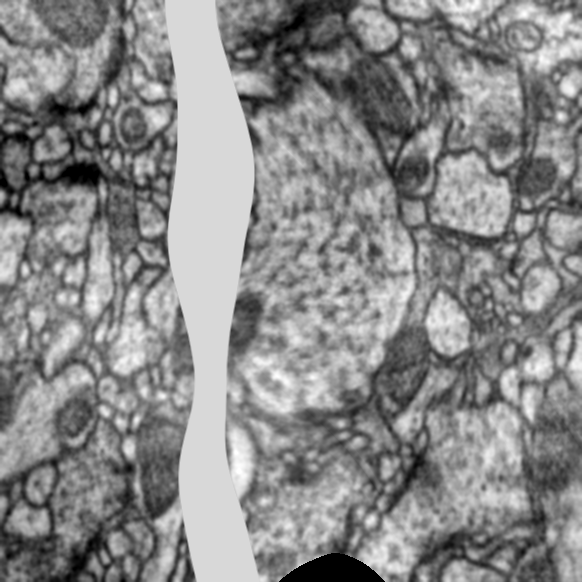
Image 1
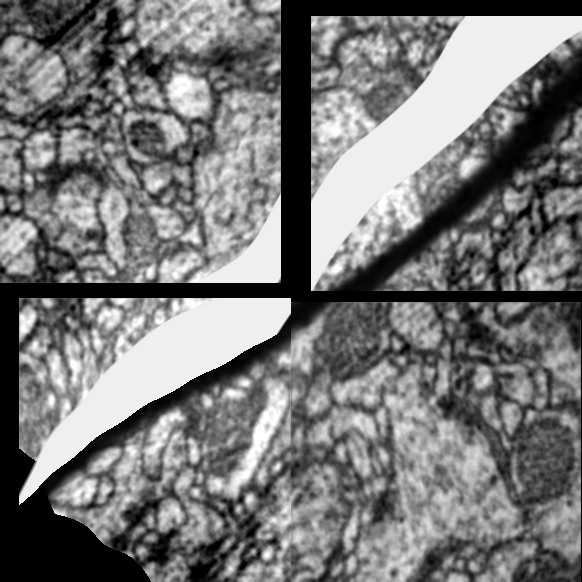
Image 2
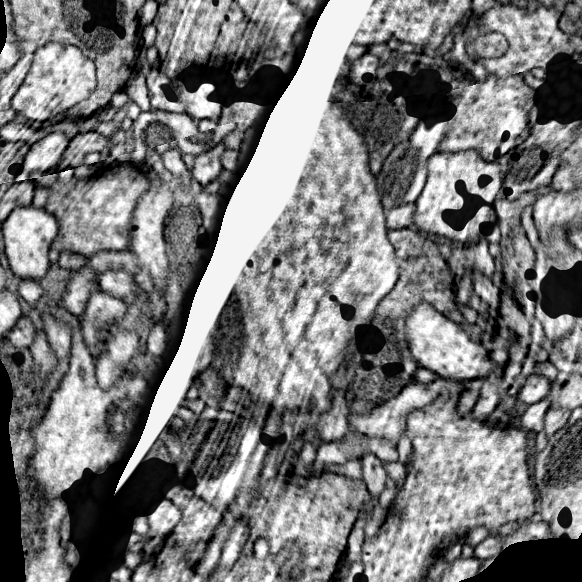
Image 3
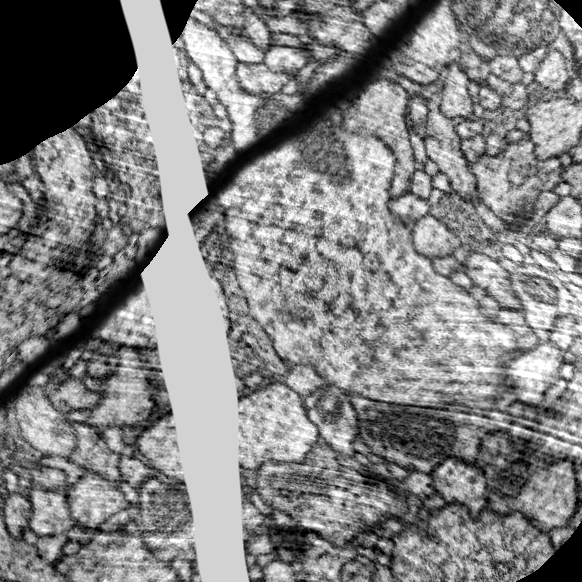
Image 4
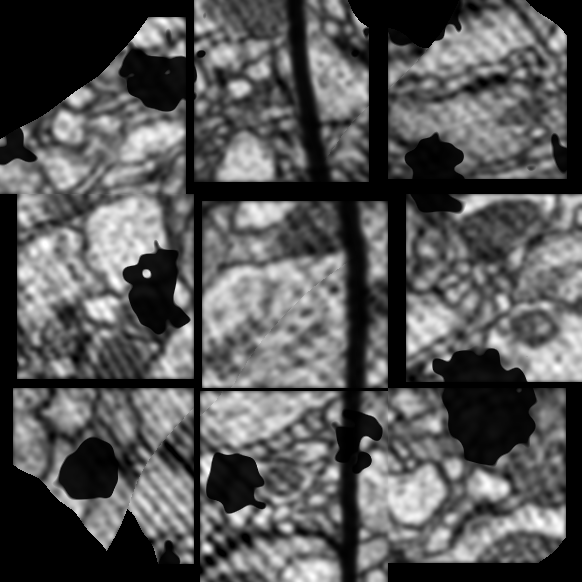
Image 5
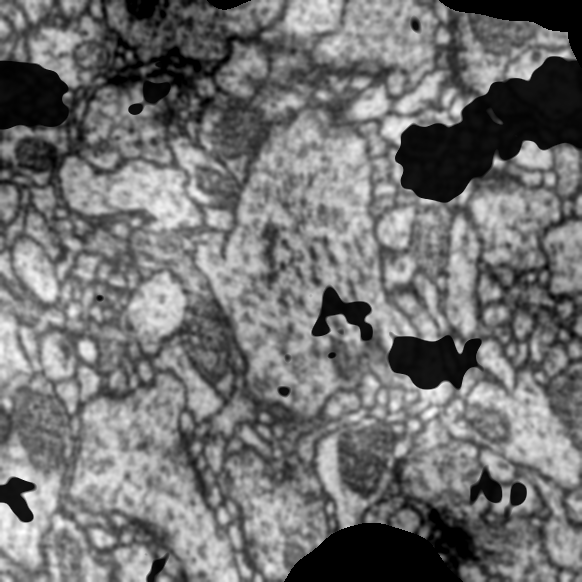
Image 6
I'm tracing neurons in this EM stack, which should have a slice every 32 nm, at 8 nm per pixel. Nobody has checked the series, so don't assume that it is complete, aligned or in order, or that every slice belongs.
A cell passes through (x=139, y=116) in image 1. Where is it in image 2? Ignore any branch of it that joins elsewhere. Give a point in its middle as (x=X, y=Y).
(x=150, y=135)

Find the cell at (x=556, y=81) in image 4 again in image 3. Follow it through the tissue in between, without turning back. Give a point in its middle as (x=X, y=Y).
(x=0, y=319)

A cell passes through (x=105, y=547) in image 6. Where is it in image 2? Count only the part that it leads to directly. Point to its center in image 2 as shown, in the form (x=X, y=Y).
(x=473, y=566)

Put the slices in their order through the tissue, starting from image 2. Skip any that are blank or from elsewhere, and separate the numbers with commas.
2, 3, 5, 6, 1, 4

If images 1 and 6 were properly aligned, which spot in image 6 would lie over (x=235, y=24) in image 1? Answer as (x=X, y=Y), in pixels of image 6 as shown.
(x=370, y=52)

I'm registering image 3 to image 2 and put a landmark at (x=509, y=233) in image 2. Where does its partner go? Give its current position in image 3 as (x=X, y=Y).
(x=506, y=243)

